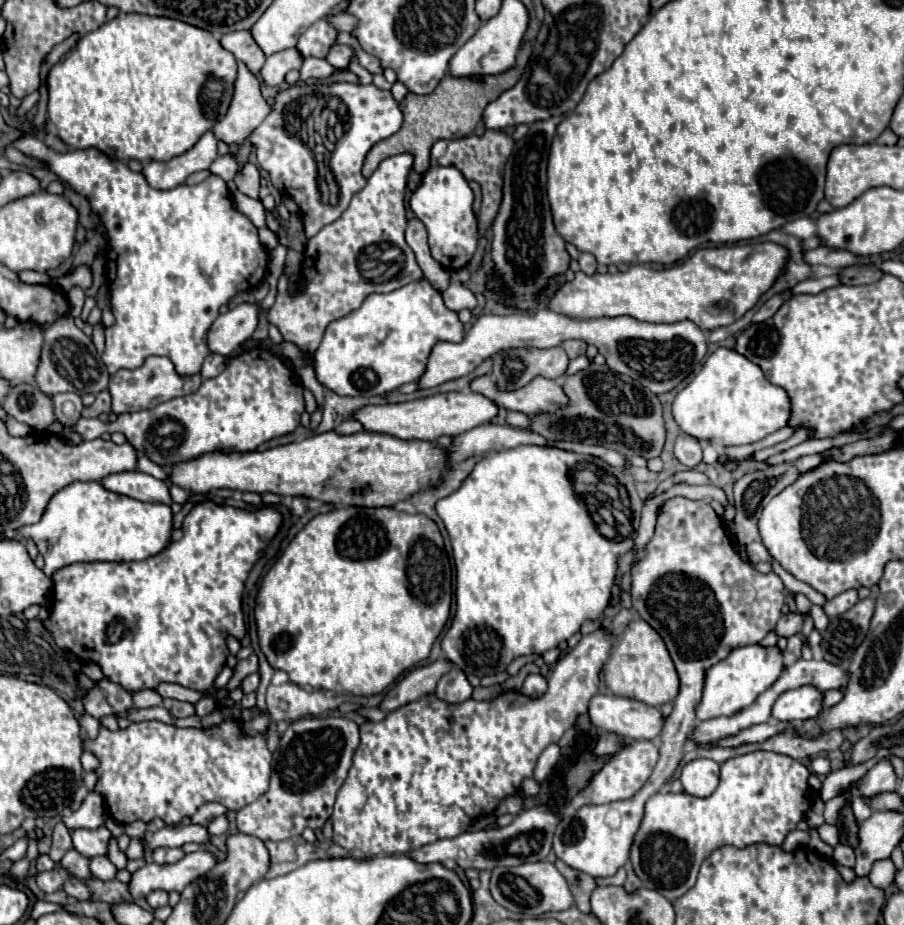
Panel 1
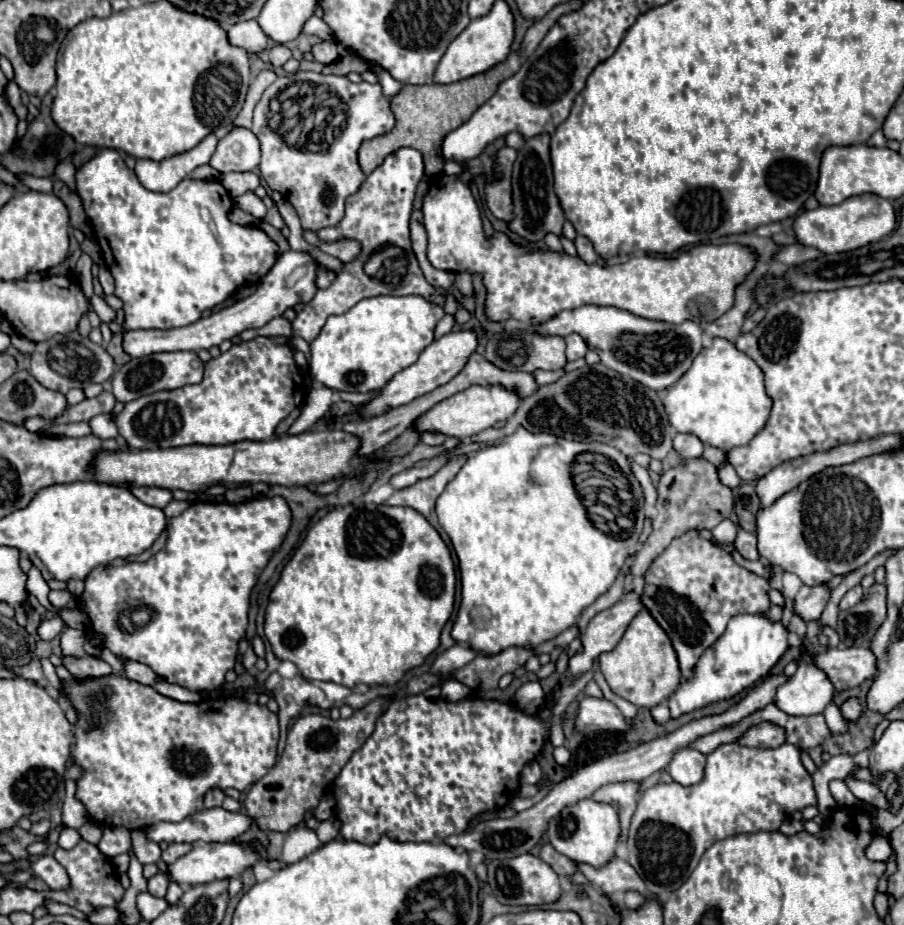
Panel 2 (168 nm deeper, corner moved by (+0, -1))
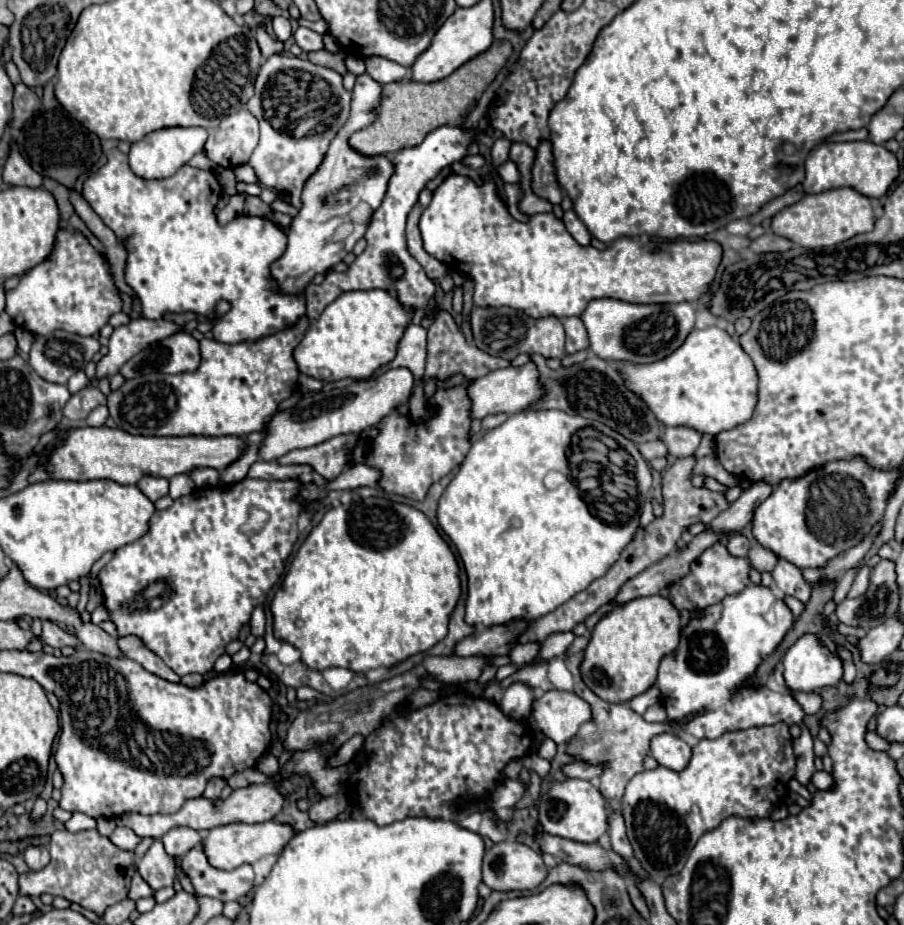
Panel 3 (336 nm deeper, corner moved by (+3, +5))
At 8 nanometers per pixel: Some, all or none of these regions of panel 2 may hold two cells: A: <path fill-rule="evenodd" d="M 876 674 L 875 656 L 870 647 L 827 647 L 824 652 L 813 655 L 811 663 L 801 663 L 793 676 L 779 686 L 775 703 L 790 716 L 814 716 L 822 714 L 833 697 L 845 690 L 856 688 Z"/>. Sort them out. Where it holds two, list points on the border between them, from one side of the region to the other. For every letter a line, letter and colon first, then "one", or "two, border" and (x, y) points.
A: two, border (812, 661), (828, 678), (835, 694)

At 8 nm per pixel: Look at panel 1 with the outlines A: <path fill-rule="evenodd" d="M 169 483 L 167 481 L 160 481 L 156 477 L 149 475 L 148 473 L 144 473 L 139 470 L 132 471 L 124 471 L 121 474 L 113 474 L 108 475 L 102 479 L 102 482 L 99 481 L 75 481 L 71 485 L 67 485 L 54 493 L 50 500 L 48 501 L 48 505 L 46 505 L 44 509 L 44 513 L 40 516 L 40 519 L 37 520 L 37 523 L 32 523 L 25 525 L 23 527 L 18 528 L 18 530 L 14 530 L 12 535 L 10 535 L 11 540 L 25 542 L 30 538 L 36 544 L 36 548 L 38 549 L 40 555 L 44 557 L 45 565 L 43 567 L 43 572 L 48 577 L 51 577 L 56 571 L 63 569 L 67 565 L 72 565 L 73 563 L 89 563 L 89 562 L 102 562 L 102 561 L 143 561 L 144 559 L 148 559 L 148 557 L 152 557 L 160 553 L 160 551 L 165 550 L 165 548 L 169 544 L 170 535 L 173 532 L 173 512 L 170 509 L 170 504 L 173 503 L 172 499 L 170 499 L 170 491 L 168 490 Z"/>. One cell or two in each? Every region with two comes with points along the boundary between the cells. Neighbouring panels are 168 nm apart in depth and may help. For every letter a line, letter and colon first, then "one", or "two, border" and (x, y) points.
A: two, border (102, 482), (106, 488), (115, 492), (147, 502), (162, 502), (169, 506)

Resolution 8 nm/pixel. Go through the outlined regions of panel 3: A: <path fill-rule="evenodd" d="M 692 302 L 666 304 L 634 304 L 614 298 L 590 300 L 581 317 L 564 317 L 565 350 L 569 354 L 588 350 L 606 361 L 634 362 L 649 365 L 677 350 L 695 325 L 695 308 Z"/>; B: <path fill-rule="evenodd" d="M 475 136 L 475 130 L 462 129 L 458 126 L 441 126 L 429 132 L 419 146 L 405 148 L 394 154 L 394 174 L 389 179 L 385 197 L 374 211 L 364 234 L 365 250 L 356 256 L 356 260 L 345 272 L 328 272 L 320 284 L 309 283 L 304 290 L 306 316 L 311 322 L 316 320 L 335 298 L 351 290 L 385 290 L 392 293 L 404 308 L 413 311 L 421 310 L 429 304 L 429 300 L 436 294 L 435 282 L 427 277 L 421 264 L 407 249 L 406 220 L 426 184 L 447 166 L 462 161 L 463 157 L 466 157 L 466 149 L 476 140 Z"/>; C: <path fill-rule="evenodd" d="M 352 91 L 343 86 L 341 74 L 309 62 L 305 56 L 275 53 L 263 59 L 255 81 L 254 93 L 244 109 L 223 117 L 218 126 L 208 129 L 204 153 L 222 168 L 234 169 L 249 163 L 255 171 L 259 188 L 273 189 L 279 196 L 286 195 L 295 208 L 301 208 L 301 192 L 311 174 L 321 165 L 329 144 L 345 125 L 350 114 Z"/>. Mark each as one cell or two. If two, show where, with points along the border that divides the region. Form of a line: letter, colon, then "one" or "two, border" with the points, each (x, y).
A: two, border (581, 317), (580, 319), (587, 332), (589, 350)
B: one
C: two, border (245, 108), (257, 119), (259, 126), (258, 141), (248, 159), (249, 162)

